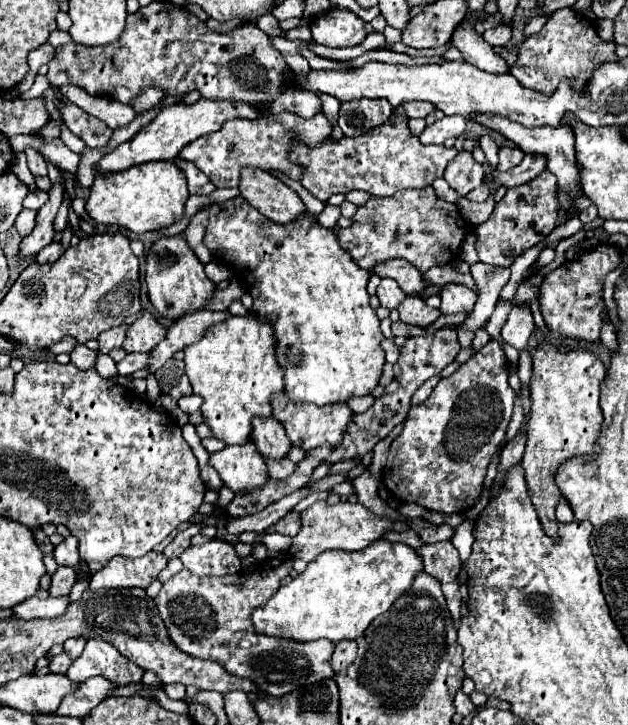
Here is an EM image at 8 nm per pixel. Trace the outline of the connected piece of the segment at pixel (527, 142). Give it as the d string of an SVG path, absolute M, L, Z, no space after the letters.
M474 115L472 117L476 123L490 127L498 133L502 133L506 139L510 139L516 147L520 147L524 153L532 153L532 155L544 155L546 157L546 167L548 171L552 171L558 177L558 187L560 189L580 189L580 167L576 165L576 157L574 157L574 133L570 127L536 127L536 129L528 129L520 123L514 123L510 119L504 119L502 115Z

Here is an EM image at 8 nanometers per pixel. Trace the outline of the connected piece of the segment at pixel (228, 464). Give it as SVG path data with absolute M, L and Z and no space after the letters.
M254 443L232 445L210 455L210 465L232 491L260 489L268 479L268 469Z

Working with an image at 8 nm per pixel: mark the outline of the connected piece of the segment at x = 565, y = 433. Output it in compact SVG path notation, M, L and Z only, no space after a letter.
M540 343L532 351L532 411L528 423L528 441L522 457L522 467L526 473L526 487L532 505L544 531L556 539L556 505L560 491L554 483L554 475L566 459L574 455L592 455L596 451L594 443L602 427L602 409L598 405L600 383L604 381L604 363L586 349L560 351L548 343Z

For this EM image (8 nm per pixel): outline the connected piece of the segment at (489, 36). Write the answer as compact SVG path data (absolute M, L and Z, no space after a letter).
M498 25L498 27L490 29L490 31L484 31L482 37L484 37L484 41L490 43L492 47L504 47L504 45L510 41L510 37L512 37L512 27L508 27L508 25Z

